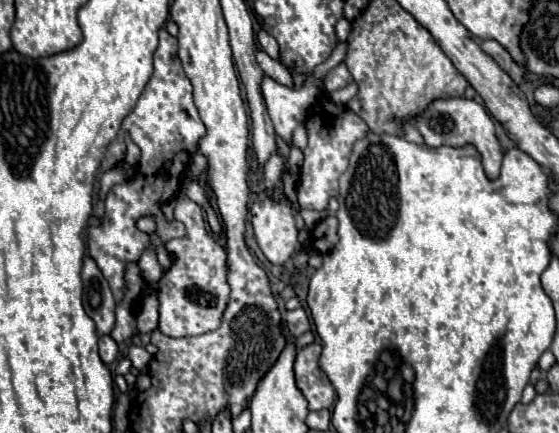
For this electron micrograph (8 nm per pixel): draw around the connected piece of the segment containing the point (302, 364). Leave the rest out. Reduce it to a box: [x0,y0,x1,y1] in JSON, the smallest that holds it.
[295,344,335,410]

